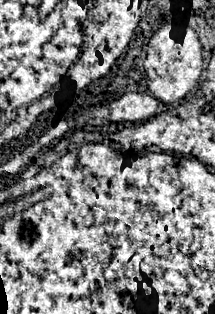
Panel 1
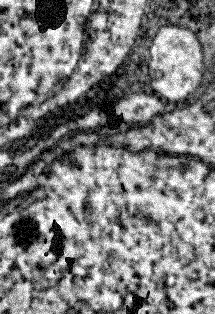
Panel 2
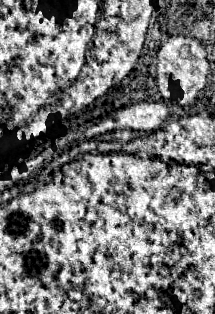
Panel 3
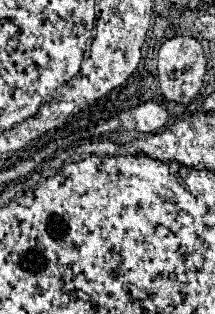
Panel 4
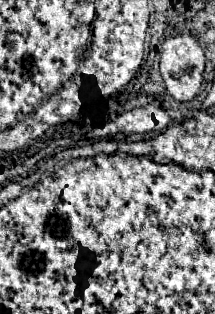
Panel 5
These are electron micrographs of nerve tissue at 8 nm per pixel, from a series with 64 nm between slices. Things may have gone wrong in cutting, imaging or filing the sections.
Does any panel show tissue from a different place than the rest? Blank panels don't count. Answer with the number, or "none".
none

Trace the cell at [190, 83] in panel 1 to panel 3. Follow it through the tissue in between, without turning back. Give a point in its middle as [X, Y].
[184, 70]

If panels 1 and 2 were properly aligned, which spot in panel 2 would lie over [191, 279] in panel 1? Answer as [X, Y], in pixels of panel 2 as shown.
[172, 265]

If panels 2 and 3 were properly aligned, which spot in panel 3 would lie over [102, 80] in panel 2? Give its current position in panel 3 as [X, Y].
[110, 87]

